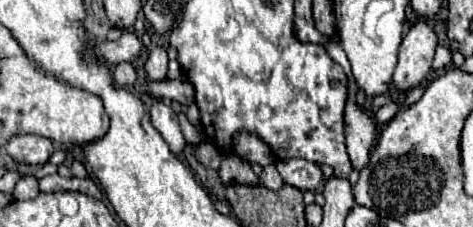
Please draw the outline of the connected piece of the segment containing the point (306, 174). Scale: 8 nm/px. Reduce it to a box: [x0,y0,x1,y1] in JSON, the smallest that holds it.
[276,158,322,192]

